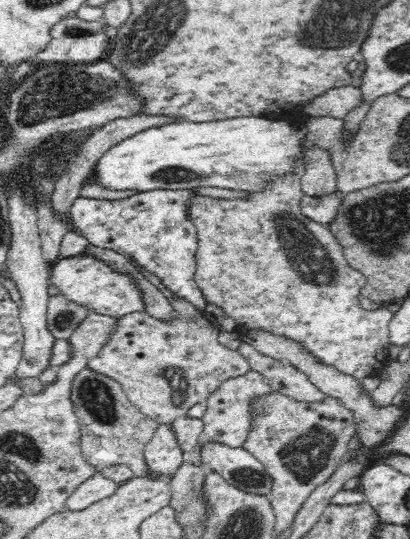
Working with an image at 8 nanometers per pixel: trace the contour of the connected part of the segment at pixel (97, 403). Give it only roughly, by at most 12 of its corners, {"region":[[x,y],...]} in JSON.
{"region":[[87,366],[70,397],[81,452],[97,468],[149,471],[158,422],[119,382]]}

